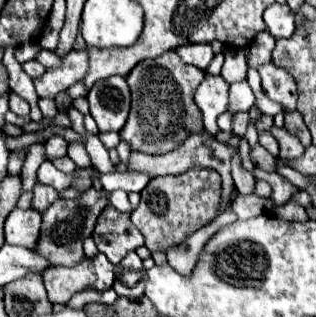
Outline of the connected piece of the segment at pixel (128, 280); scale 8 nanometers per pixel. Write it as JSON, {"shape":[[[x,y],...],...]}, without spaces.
{"shape":[[[135,251],[127,253],[127,257],[115,267],[115,283],[113,289],[117,291],[117,295],[125,295],[125,297],[139,297],[145,291],[145,269],[143,269],[143,261],[139,259],[139,255]]]}

